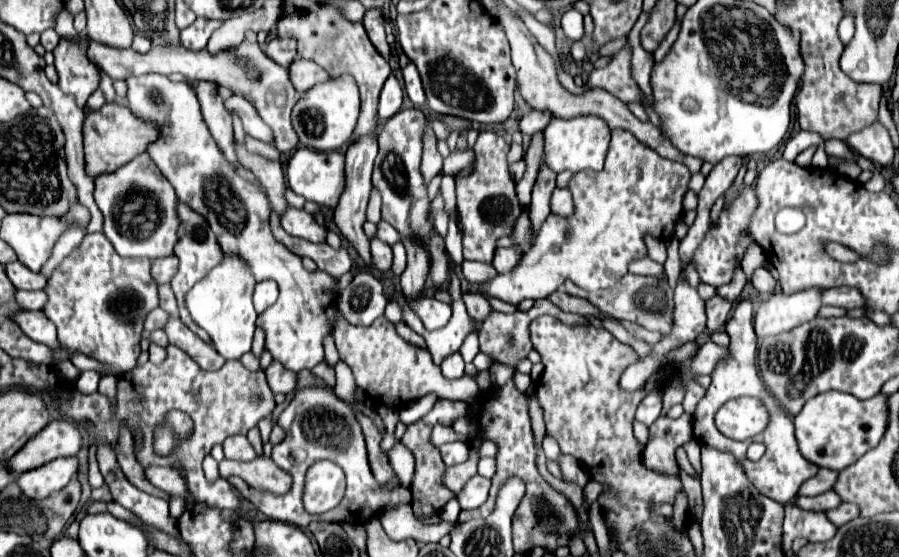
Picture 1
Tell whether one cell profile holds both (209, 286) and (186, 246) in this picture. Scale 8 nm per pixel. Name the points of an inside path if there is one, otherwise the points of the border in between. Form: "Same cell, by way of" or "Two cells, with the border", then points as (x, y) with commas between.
Two cells, with the border (212, 345), (211, 337), (191, 318), (191, 313), (186, 307), (186, 295), (197, 282), (203, 280), (213, 268), (216, 268), (223, 262), (224, 255)

